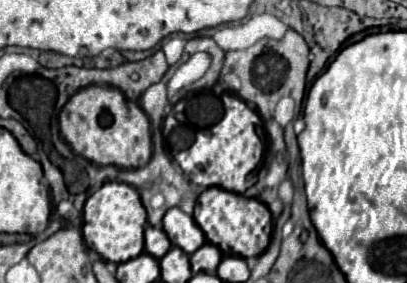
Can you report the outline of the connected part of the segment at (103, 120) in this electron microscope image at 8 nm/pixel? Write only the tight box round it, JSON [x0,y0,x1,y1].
[59,86,151,168]

